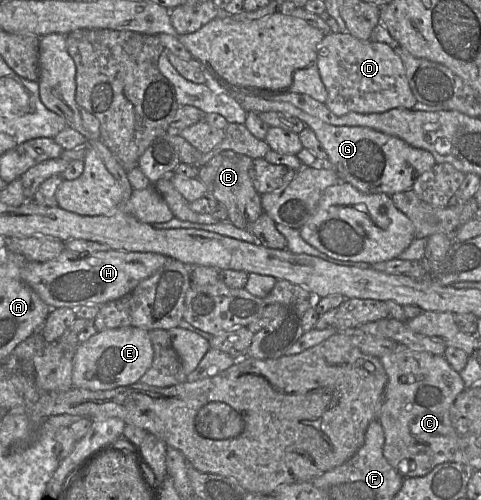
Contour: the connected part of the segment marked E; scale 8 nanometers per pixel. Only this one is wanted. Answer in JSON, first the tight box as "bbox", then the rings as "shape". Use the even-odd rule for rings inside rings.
{"bbox":[72,327,153,390],"shape":[[[121,327],[97,331],[87,341],[79,343],[73,357],[72,384],[89,390],[111,390],[138,382],[151,367],[153,344],[146,331],[137,327]]]}

